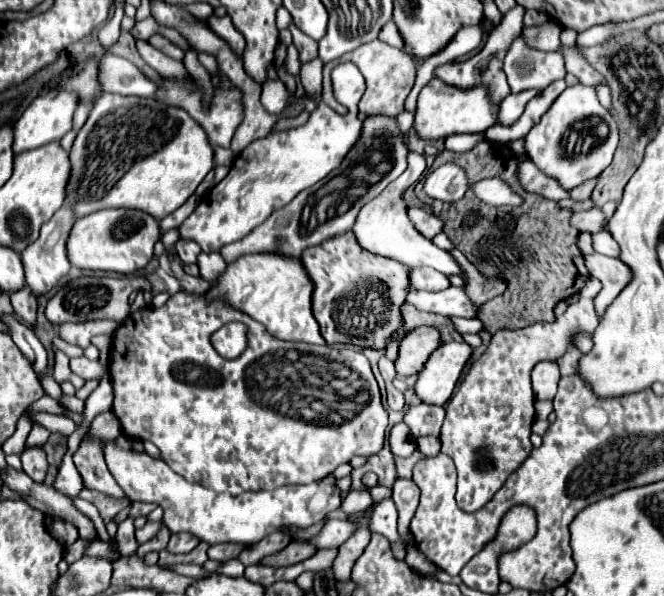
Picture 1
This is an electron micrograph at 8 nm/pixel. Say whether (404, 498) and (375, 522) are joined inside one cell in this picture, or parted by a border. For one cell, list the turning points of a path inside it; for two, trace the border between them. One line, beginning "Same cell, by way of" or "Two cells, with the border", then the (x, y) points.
Two cells, with the border (391, 498), (394, 500), (398, 512), (398, 531), (400, 532), (403, 544), (407, 547)

